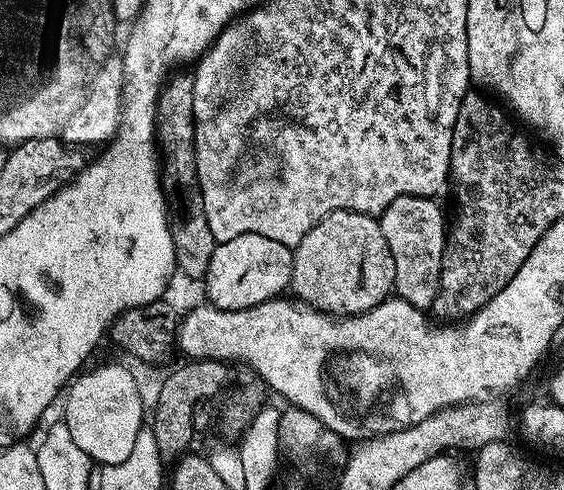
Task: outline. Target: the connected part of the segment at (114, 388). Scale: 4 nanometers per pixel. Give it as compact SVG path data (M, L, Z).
M105 365L84 373L73 378L64 394L63 424L90 461L98 466L123 463L135 448L135 438L143 428L141 420L147 417L147 405L141 402L141 389L132 371L121 365Z

